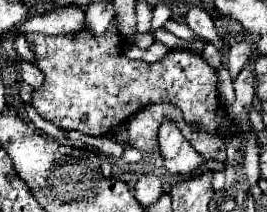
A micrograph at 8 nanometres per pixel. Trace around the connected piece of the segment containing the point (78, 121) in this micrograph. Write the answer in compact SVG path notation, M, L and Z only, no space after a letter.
M114 20L110 22L104 34L94 34L92 30L84 28L76 36L74 34L66 34L66 36L26 34L26 40L30 42L30 50L34 52L38 70L44 74L42 86L32 90L32 106L38 110L38 114L44 120L56 124L62 130L78 130L86 136L108 136L114 130L118 130L122 124L126 124L126 120L134 116L138 110L150 104L172 102L176 108L182 110L184 120L192 126L198 126L202 132L214 134L222 140L234 132L232 118L222 110L216 70L210 68L208 62L198 52L184 50L184 48L168 50L168 54L154 64L142 60L130 60L128 56L124 56L126 42L118 32L118 24Z

